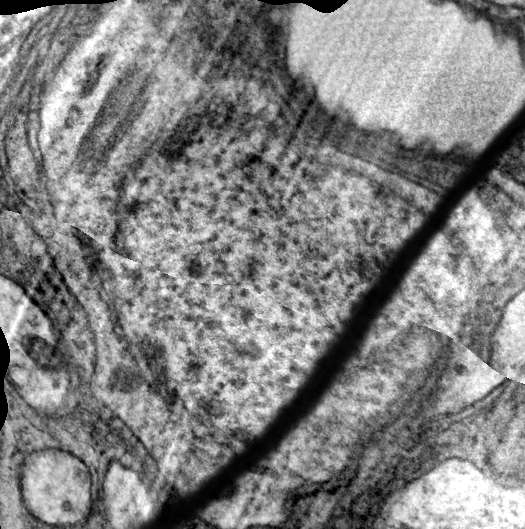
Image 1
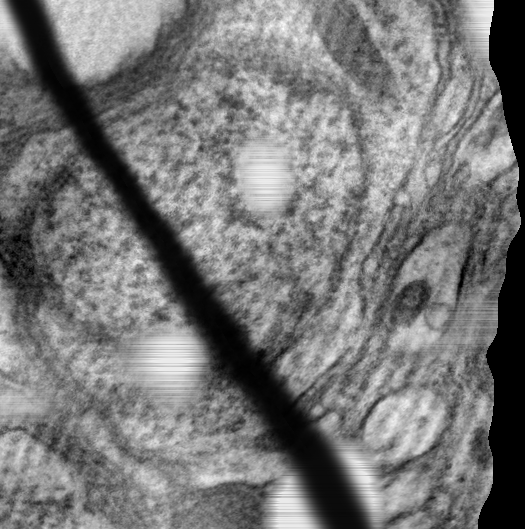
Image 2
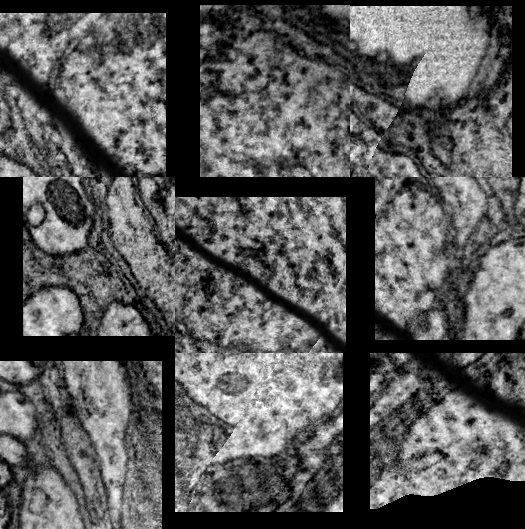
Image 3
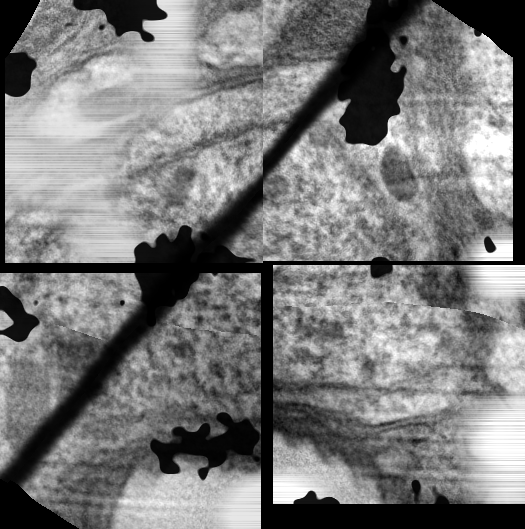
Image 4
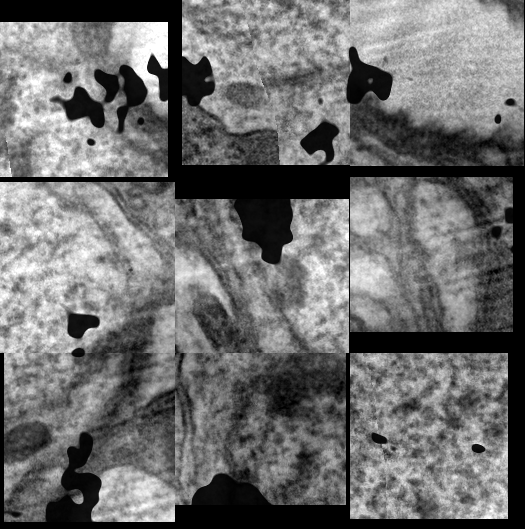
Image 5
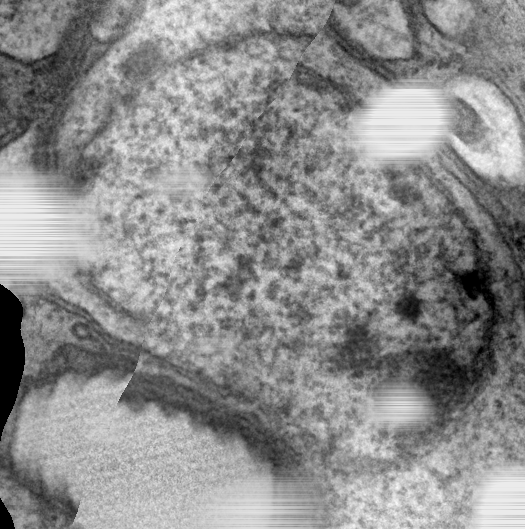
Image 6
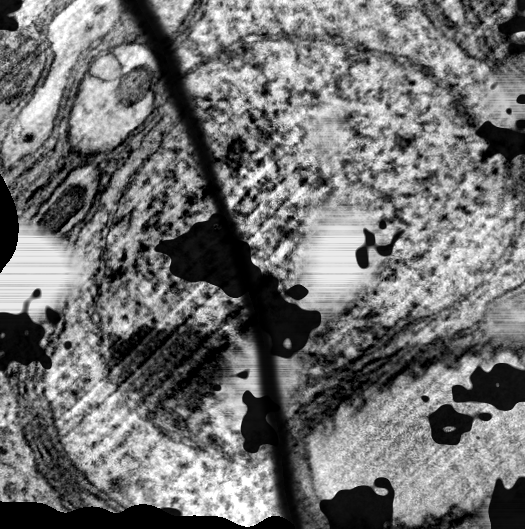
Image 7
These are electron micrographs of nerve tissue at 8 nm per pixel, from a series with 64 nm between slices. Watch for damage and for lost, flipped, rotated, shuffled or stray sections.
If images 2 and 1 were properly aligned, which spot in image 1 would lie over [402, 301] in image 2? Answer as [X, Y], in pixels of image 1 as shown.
[56, 360]

